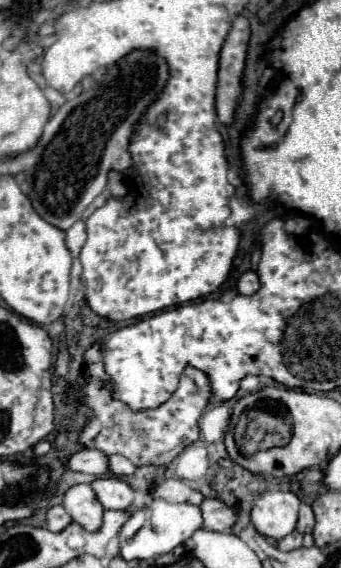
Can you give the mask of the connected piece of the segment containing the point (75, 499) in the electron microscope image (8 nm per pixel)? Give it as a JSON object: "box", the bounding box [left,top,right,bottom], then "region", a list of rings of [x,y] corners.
{"box":[63,484,103,532],"region":[[[77,484],[67,490],[63,506],[73,522],[83,526],[87,532],[97,532],[101,528],[103,506],[99,506],[99,500],[95,498],[95,492],[89,484]]]}

